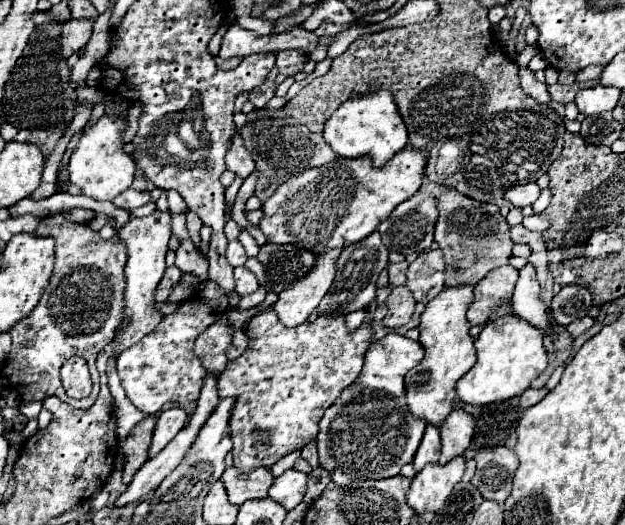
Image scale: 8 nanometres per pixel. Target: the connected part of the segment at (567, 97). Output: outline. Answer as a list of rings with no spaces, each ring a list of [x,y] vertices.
[[[587,80],[587,82],[573,82],[569,86],[563,86],[563,84],[553,84],[549,86],[549,94],[553,100],[561,102],[561,104],[567,104],[567,102],[573,102],[575,100],[575,94],[581,90],[581,88],[591,88],[595,86],[597,80]]]

